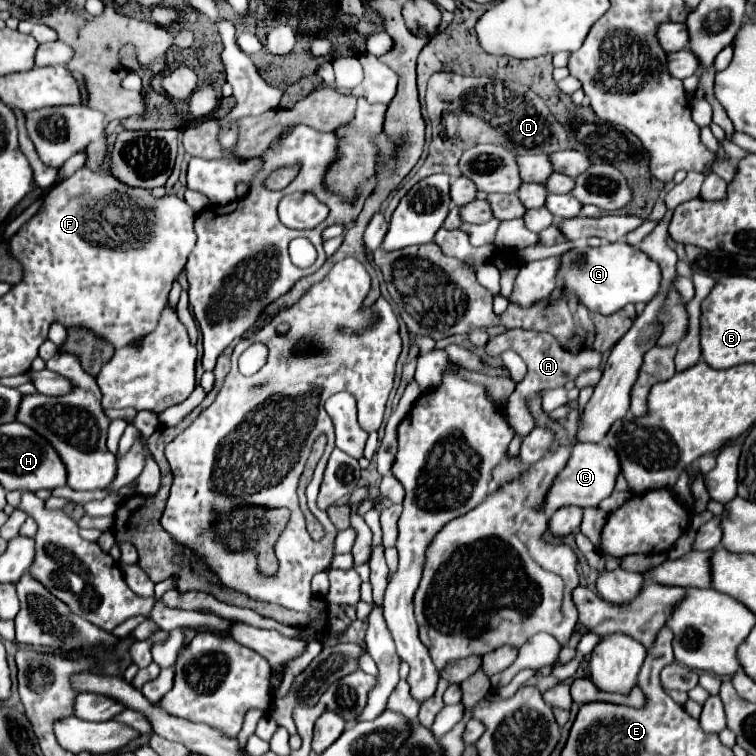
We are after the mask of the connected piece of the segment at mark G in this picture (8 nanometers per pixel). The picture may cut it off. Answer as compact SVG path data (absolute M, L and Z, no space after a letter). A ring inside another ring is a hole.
M624 241L590 247L578 253L578 247L562 257L560 277L566 291L574 291L578 299L600 315L612 315L628 303L648 303L660 289L660 265L644 255L638 245L628 245Z

